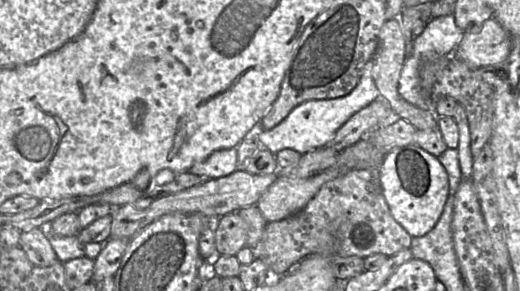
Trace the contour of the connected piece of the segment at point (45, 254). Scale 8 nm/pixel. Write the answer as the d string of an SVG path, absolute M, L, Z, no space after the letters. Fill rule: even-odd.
M40 228L21 232L19 247L33 266L47 267L59 261L48 238Z

